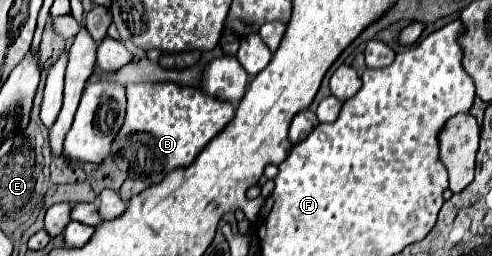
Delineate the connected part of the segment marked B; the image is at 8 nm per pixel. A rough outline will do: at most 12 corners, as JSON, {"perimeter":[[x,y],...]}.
{"perimeter":[[178,83],[126,85],[112,141],[128,177],[188,167],[234,105]]}

